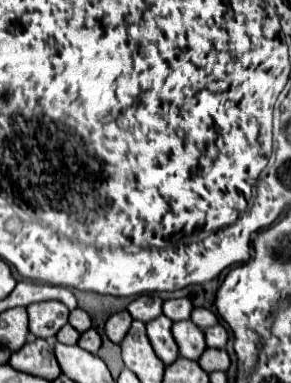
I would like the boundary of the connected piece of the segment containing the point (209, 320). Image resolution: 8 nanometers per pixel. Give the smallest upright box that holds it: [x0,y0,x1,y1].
[190,307,218,329]

